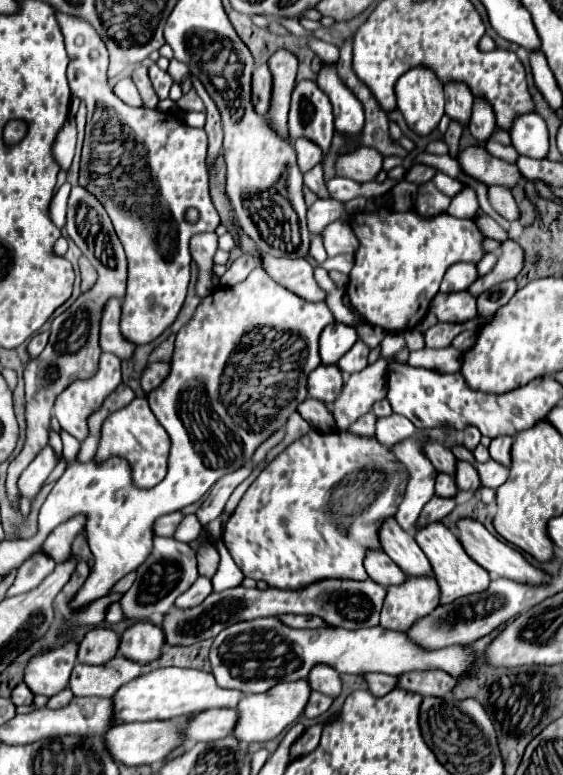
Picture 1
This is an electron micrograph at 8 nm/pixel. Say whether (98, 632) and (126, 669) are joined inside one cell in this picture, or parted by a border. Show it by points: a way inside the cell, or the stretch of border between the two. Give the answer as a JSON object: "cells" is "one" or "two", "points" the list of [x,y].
{"cells":"two","points":[[78,662],[86,663],[89,665],[103,665],[103,663],[107,663],[109,659],[112,659],[117,654]]}

